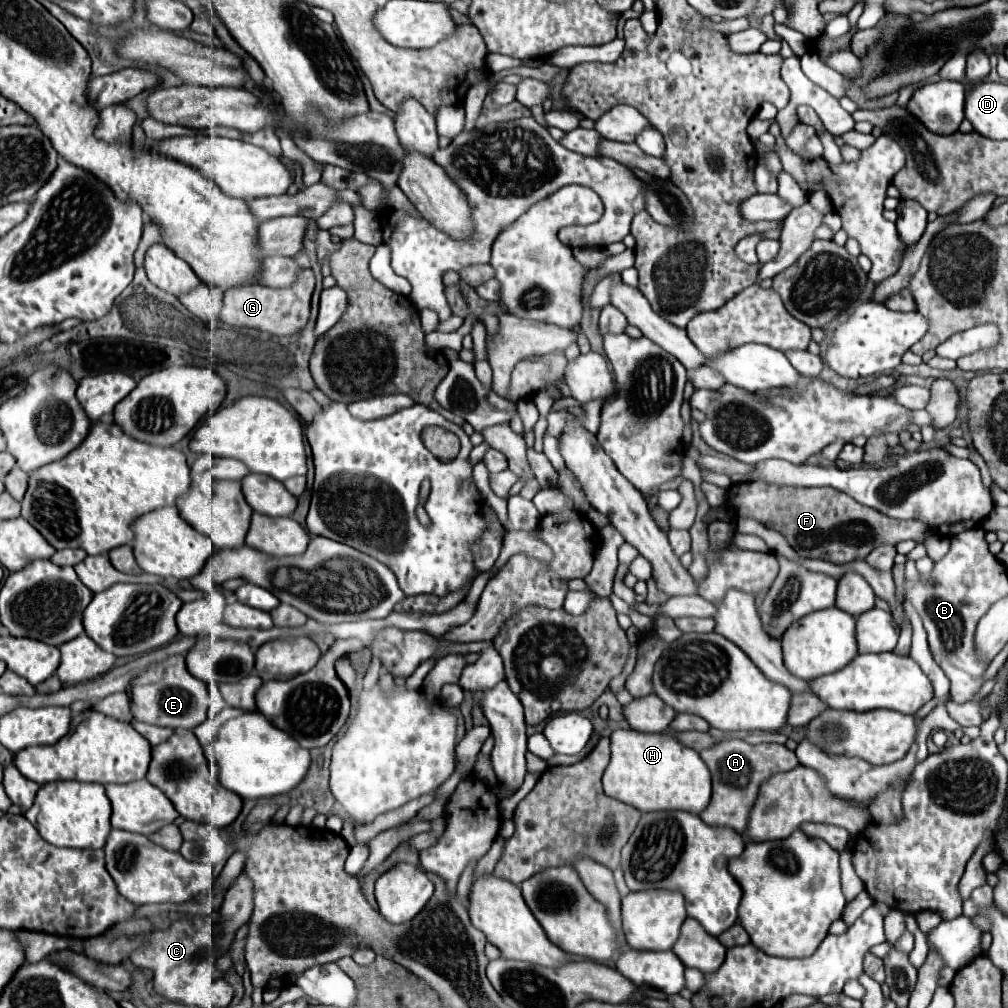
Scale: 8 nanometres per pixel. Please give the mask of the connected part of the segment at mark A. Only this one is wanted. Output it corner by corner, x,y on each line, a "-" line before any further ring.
726,740
714,748
700,752
702,760
712,774
712,798
710,804
700,812
700,818
710,826
730,826
736,832
744,832
748,822
750,806
758,796
758,786
768,774
786,772
798,766
798,758
786,746
780,744
758,744
752,746
744,740

